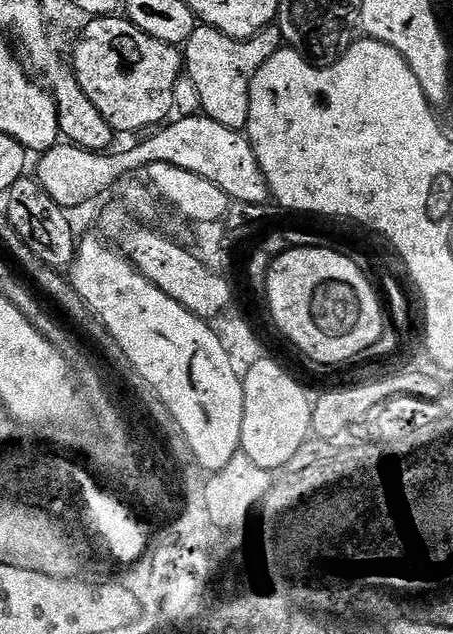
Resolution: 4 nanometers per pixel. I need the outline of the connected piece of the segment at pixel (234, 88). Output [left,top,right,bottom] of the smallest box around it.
[183,24,282,131]

